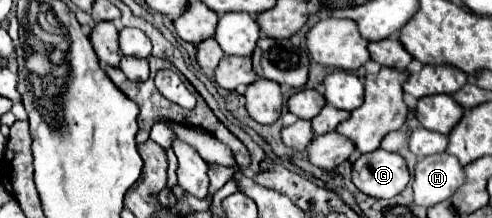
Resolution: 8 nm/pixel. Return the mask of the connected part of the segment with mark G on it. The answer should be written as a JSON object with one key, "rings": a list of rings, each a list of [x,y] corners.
{"rings":[[[374,150],[362,154],[352,166],[352,182],[356,188],[374,198],[392,198],[410,182],[410,172],[400,154]]]}

